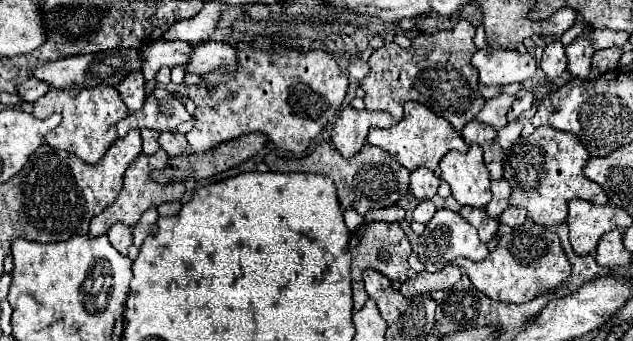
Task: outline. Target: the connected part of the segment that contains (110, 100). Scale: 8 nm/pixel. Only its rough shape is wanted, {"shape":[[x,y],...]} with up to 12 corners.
{"shape":[[115,87],[51,89],[33,115],[61,113],[53,149],[97,163],[127,115]]}

